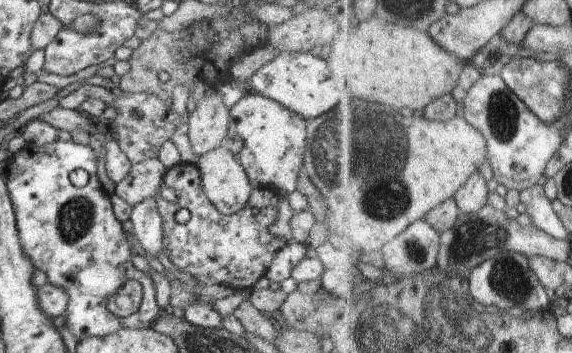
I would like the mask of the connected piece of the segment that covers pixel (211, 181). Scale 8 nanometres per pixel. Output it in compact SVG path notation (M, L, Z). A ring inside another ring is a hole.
M225 144L199 157L195 166L200 173L200 184L205 196L222 214L236 214L248 204L252 190L255 188L254 184L248 180L243 166L235 160L234 154L228 150Z

